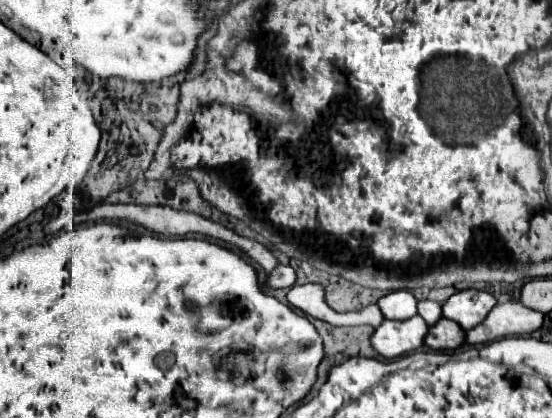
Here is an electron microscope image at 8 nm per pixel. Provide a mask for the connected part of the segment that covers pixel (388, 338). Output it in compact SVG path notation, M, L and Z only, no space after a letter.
M414 315L404 321L384 319L370 335L370 345L378 355L386 359L396 359L422 347L426 331L428 325L424 325L424 319L420 315Z

